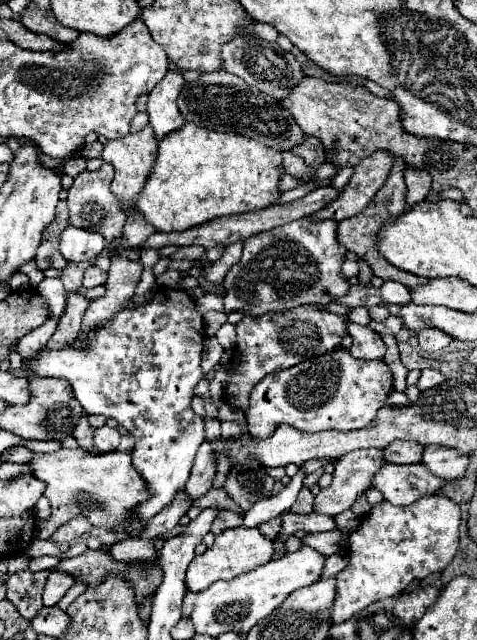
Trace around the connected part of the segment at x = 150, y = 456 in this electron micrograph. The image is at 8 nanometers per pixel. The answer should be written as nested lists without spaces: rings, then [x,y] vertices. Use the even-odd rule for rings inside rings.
[[[160,287],[150,303],[138,309],[124,309],[114,317],[114,321],[92,331],[88,347],[68,347],[60,351],[42,349],[28,363],[28,371],[34,371],[40,377],[68,379],[78,403],[84,407],[86,413],[112,417],[118,421],[120,427],[134,435],[136,449],[132,453],[132,463],[152,491],[152,497],[136,509],[136,517],[142,521],[150,521],[160,509],[164,509],[174,499],[180,489],[184,489],[190,477],[196,451],[206,439],[204,417],[196,415],[192,409],[194,387],[204,377],[200,369],[202,343],[204,323],[202,315],[194,307],[194,301],[184,291]]]

